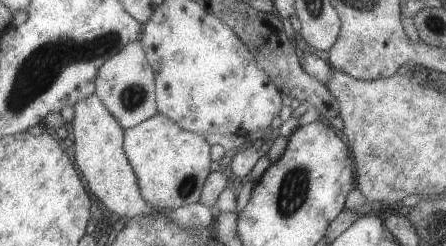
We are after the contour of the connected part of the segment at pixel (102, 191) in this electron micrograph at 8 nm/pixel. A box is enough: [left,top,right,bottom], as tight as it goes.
[71,93,161,222]

